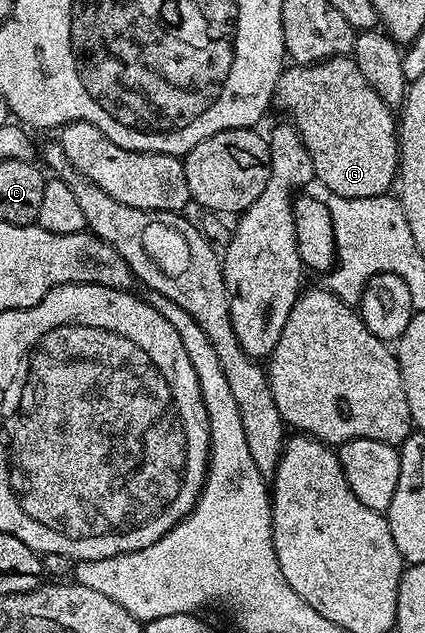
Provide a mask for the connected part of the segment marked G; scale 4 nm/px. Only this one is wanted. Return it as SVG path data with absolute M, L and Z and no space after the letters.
M341 57L289 66L280 73L274 99L288 110L287 118L302 137L306 149L310 149L316 179L325 187L325 192L338 197L378 197L393 190L400 170L398 119L393 108L386 106L382 97L374 93L370 81L362 77L362 69L358 69L355 59Z

